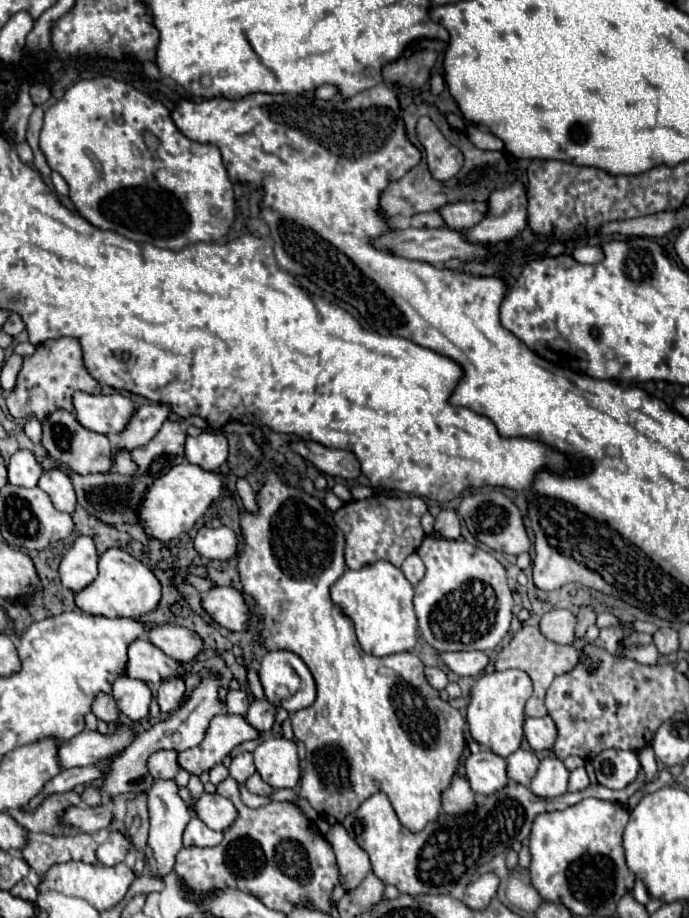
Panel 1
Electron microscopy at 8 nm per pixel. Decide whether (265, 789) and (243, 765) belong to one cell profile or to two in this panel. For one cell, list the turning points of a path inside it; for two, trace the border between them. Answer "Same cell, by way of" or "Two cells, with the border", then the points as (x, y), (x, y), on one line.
Two cells, with the border (244, 785), (244, 783), (253, 774), (256, 773)

